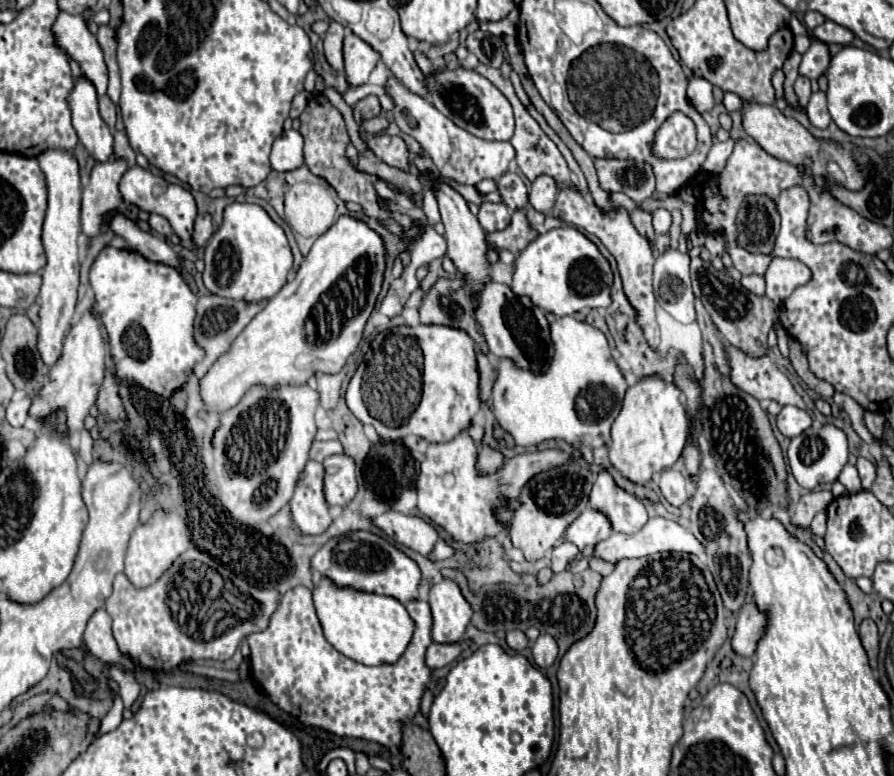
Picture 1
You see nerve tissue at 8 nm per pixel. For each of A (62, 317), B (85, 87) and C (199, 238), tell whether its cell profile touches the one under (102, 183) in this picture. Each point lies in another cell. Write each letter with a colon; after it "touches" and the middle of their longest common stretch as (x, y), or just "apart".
A: touches (80, 207)
B: touches (105, 160)
C: apart

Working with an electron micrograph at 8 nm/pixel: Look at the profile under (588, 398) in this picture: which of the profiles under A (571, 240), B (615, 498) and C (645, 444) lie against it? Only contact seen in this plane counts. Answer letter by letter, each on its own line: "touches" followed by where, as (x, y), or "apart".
A: touches (566, 315)
B: apart
C: touches (617, 416)

